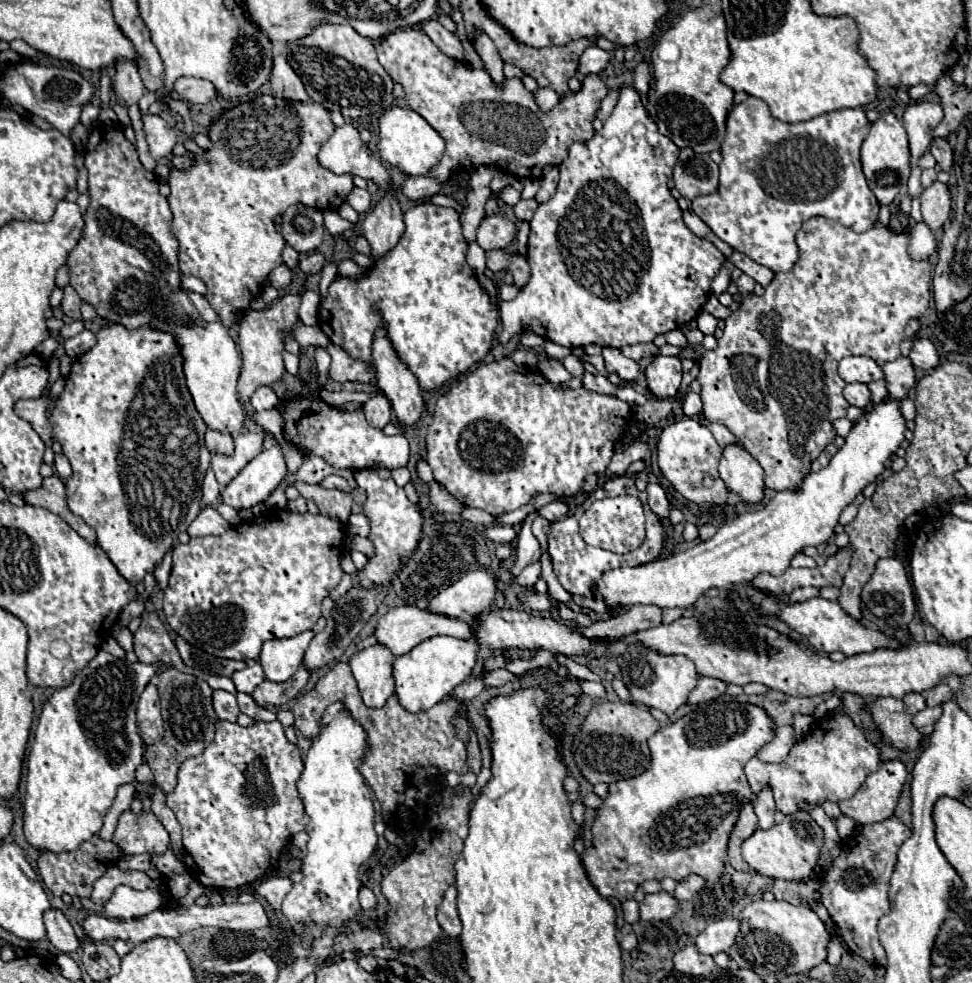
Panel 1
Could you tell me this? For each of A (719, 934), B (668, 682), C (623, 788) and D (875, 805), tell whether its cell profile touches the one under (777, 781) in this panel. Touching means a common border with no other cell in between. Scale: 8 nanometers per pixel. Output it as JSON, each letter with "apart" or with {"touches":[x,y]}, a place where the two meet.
{"A":"apart","B":"apart","C":{"touches":[745,775]},"D":{"touches":[862,784]}}

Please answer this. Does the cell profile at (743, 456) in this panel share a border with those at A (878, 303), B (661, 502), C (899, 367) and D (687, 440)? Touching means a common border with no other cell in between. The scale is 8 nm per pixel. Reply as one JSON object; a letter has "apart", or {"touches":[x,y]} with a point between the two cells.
{"A":{"touches":[756,461]},"B":"apart","C":"apart","D":{"touches":[719,473]}}

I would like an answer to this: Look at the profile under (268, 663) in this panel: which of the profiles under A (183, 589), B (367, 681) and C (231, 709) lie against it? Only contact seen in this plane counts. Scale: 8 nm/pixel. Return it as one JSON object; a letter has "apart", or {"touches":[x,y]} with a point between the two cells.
{"A":{"touches":[280,638]},"B":"apart","C":"apart"}

